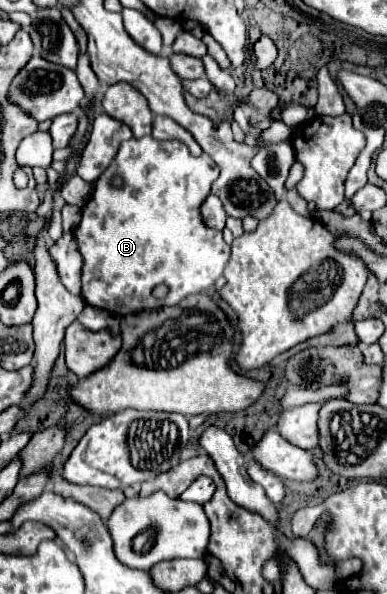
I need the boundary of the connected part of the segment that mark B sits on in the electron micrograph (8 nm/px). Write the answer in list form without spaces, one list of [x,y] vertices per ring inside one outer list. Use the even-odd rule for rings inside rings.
[[[146,135],[124,141],[114,161],[96,179],[94,193],[82,207],[82,219],[74,229],[78,249],[84,257],[82,299],[116,317],[124,317],[146,309],[178,305],[184,297],[204,293],[210,285],[214,285],[230,261],[230,245],[224,241],[222,231],[206,227],[200,217],[200,205],[210,195],[210,187],[216,177],[218,165],[214,159],[206,153],[200,157],[190,155],[188,147],[178,139],[158,141],[152,135]],[[116,175],[124,179],[124,185],[118,189],[110,185],[110,179]],[[160,283],[170,287],[166,299],[156,299],[152,295],[152,289]]]

